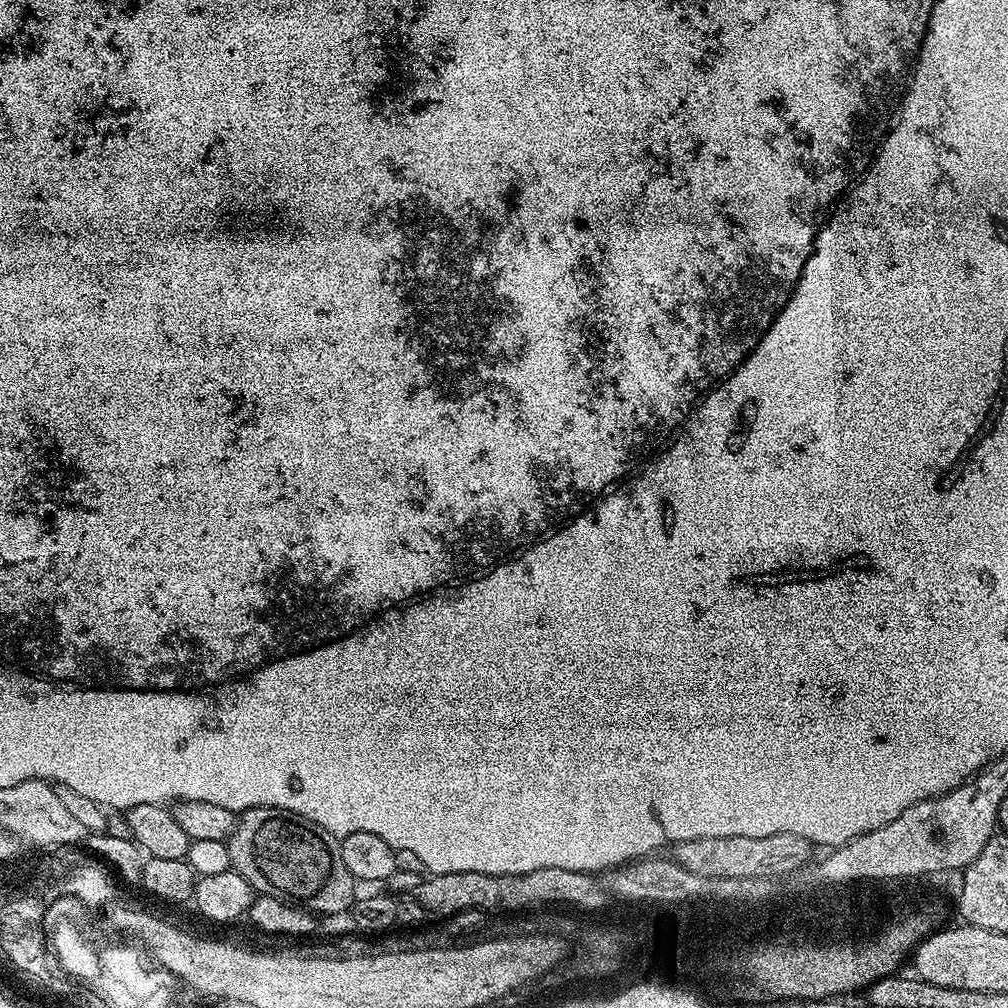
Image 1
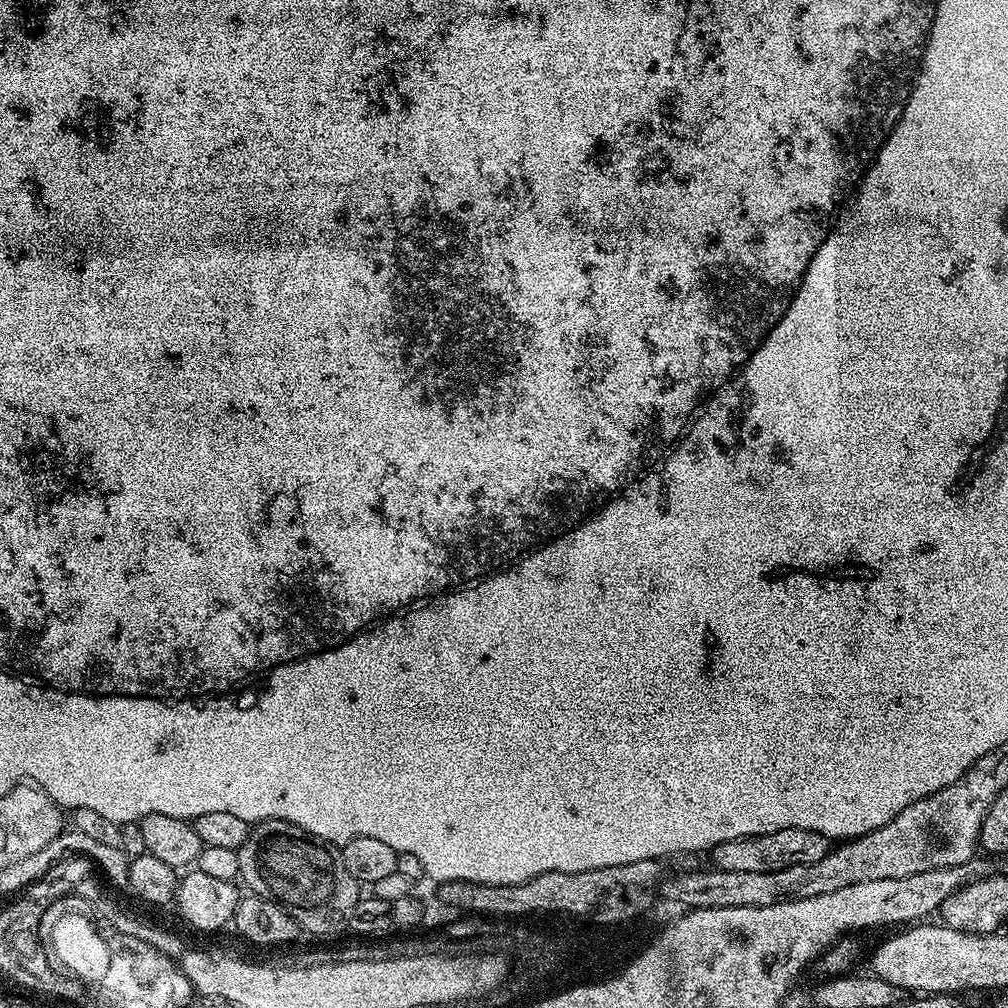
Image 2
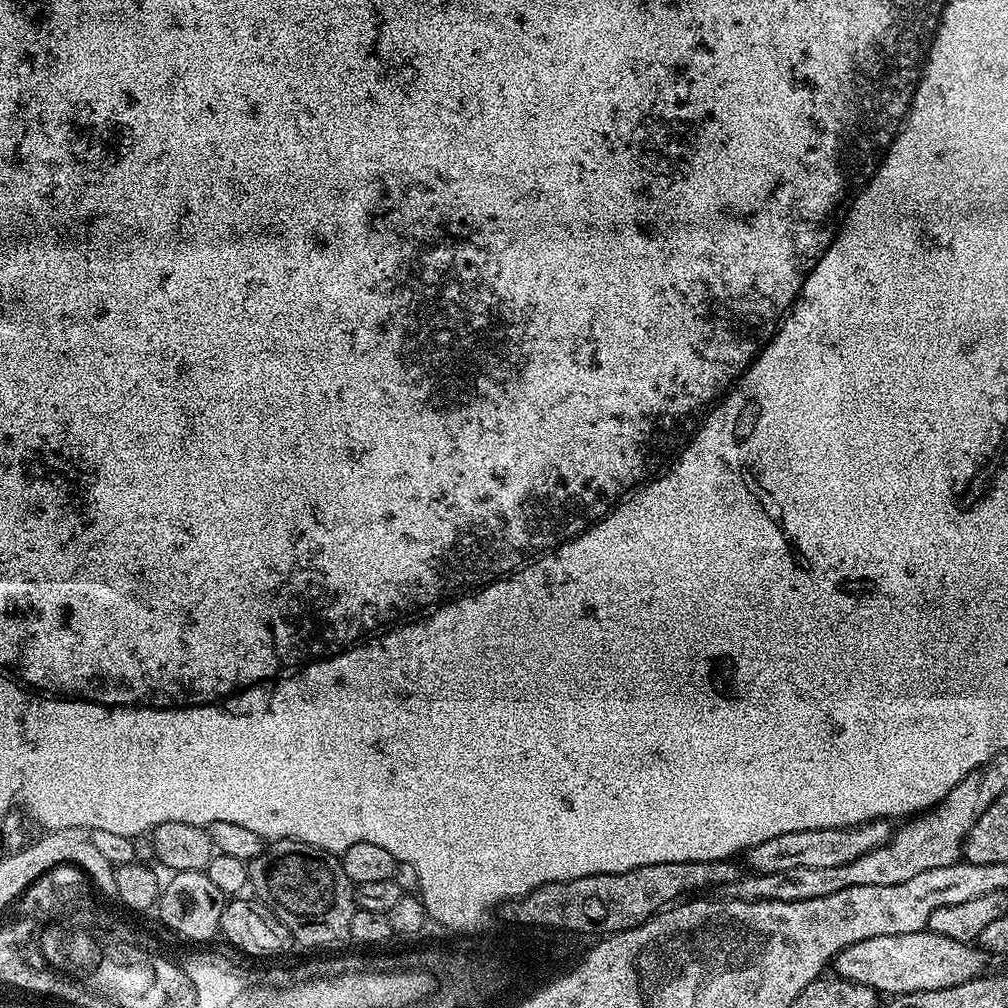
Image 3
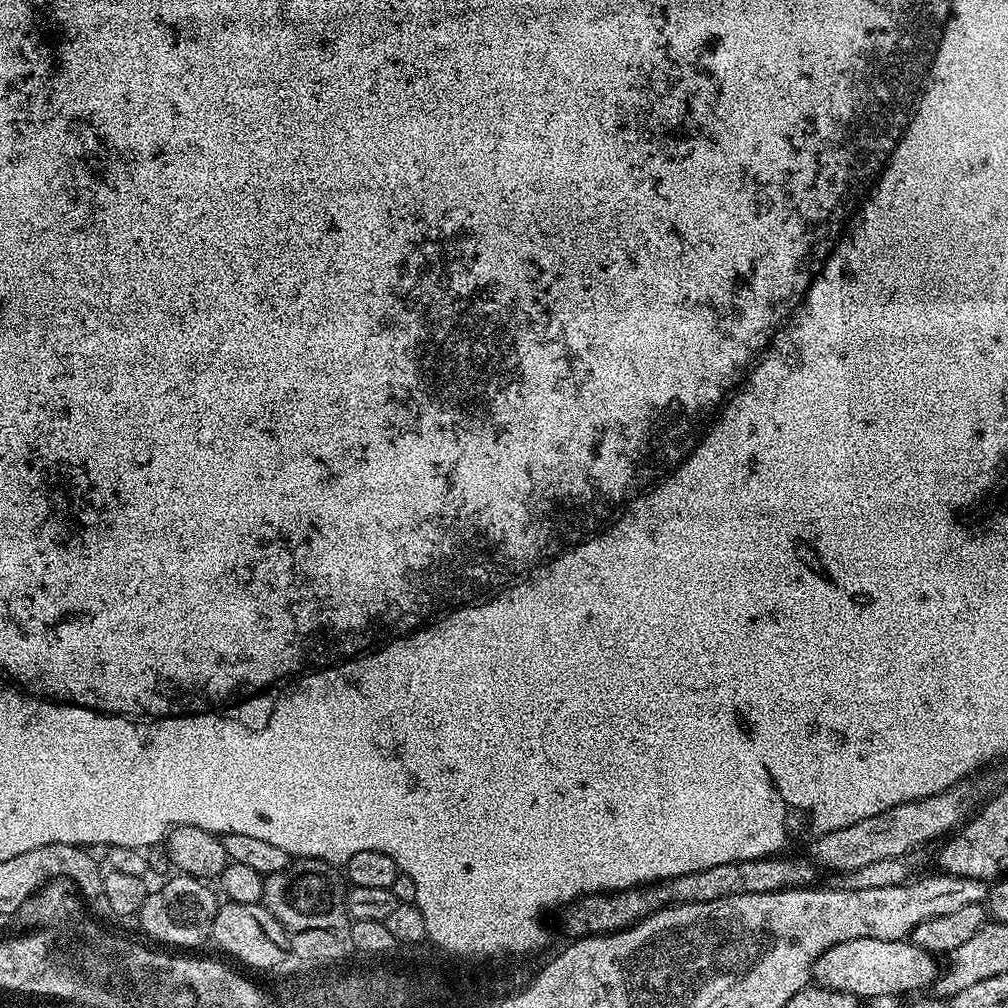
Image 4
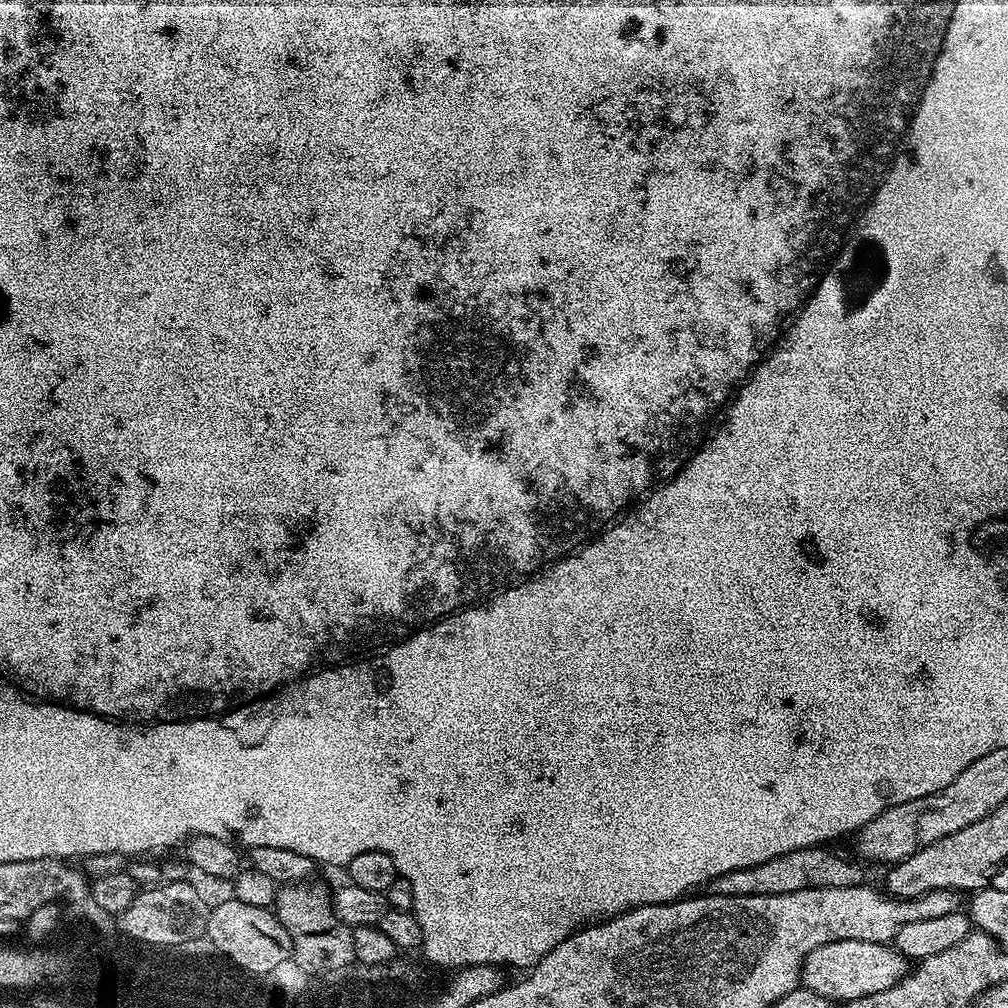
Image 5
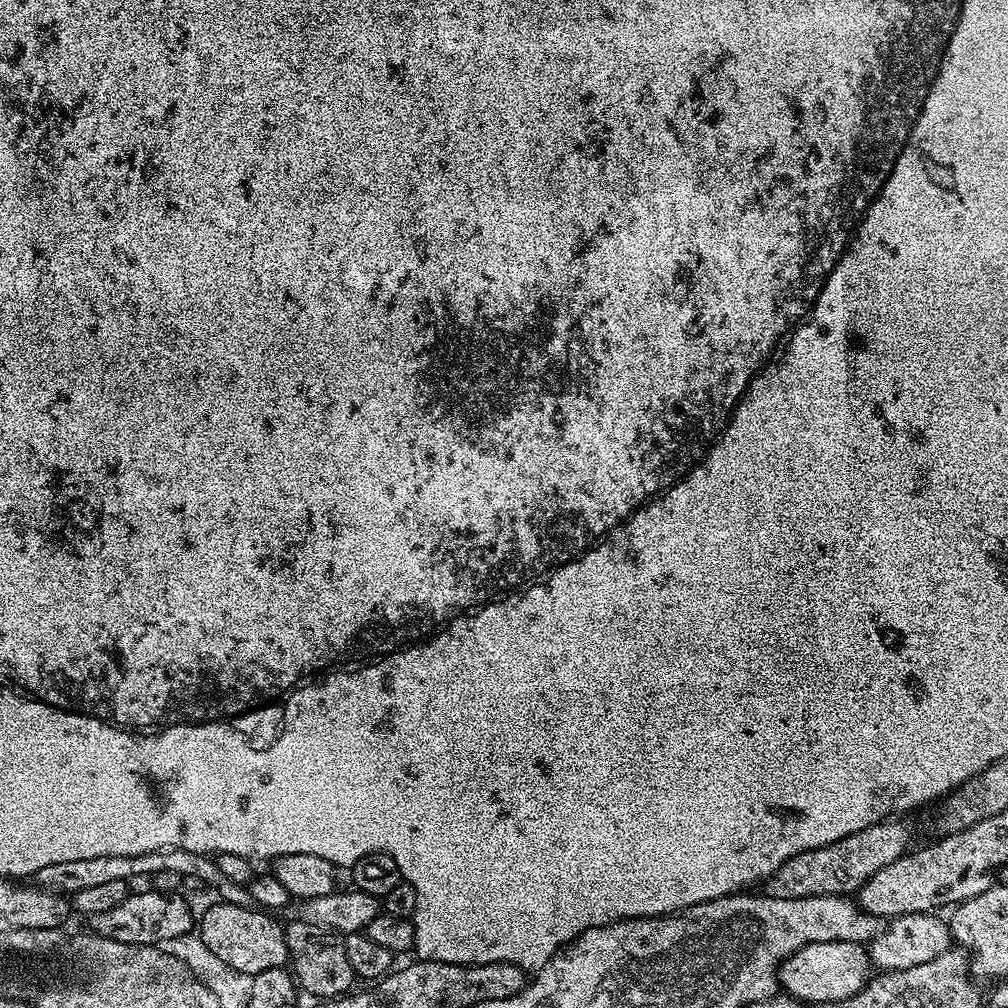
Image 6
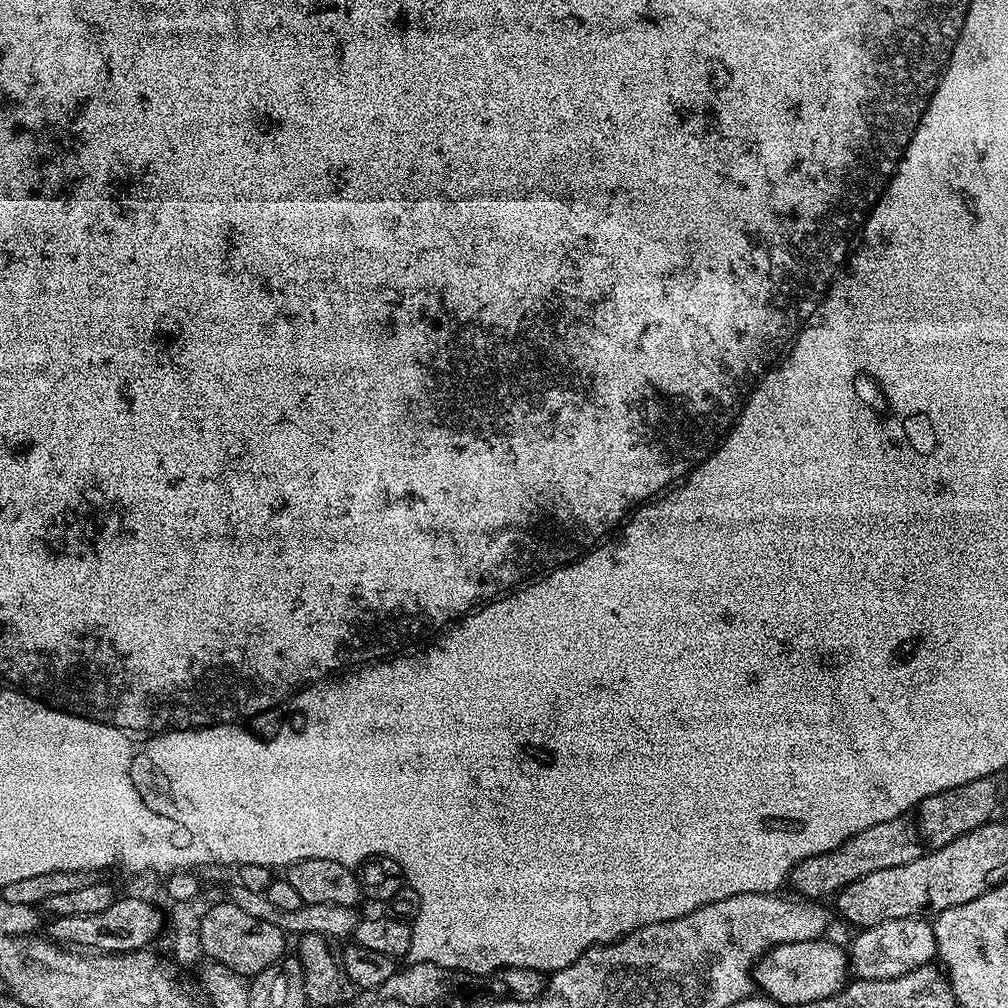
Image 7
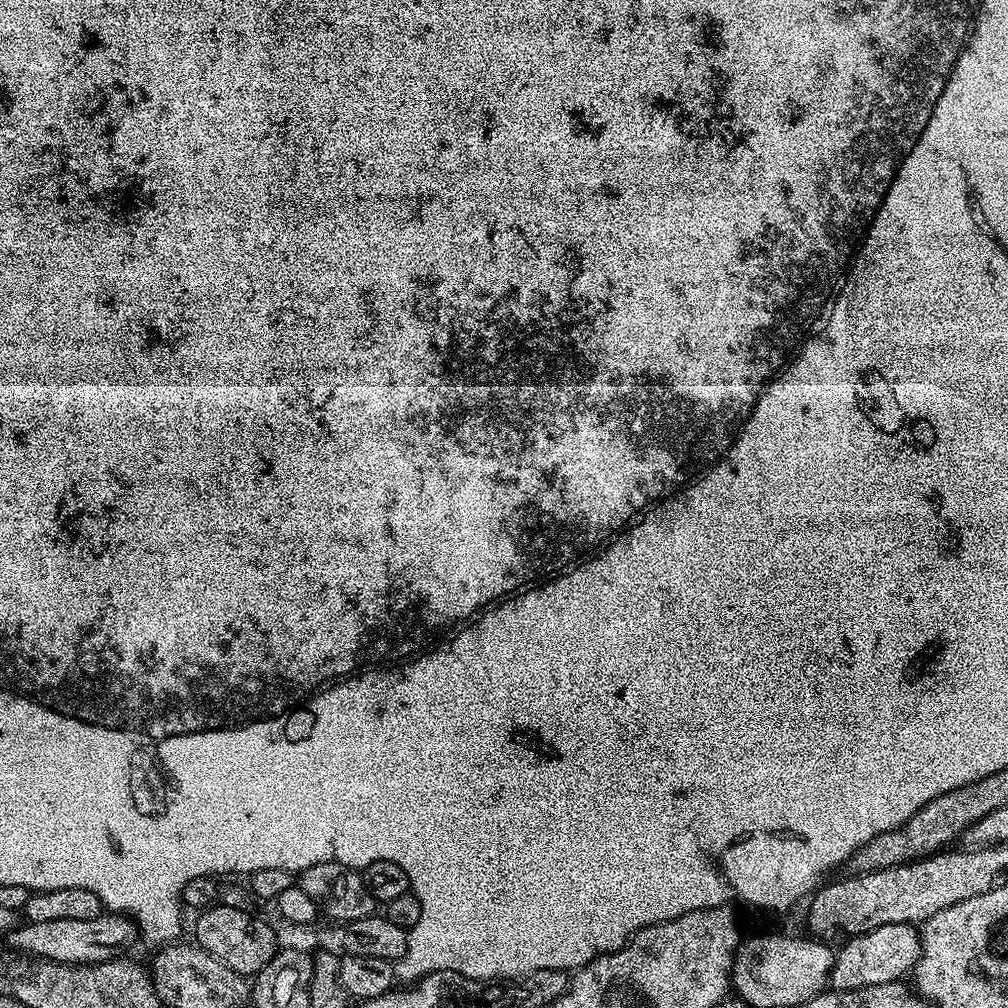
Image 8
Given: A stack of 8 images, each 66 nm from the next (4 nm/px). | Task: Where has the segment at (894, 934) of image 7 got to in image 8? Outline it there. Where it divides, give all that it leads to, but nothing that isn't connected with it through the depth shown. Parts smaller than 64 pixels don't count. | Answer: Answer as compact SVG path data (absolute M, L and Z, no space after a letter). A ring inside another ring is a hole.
M887 924L878 926L878 930L870 930L866 934L849 936L843 941L845 944L835 949L832 958L831 987L838 992L846 990L862 990L866 986L882 986L903 981L904 975L915 969L920 957L920 932L910 924Z

